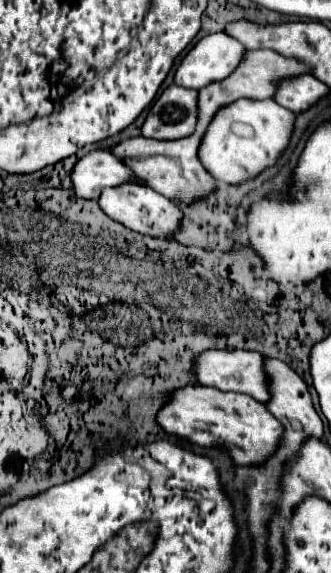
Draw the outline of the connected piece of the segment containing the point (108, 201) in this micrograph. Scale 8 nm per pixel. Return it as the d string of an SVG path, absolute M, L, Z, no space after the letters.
M135 181L123 183L119 187L103 189L97 203L111 219L121 221L125 227L137 233L149 233L153 237L169 237L179 227L181 221L181 211L175 207L175 203L171 203L167 197L159 195L157 191L149 189L149 185L141 185Z

